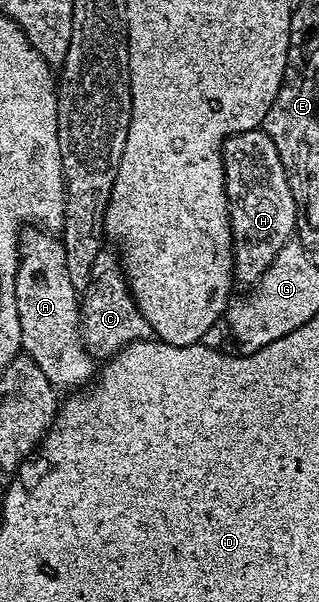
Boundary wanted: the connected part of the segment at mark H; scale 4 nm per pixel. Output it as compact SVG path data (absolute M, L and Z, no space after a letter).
M261 128L229 136L225 140L225 147L221 149L221 157L225 167L225 193L229 199L229 217L233 231L233 274L238 285L253 286L269 269L271 262L275 262L279 250L283 250L283 246L294 239L297 230L297 203L291 194L279 150L275 150L275 142L271 142L269 135Z

